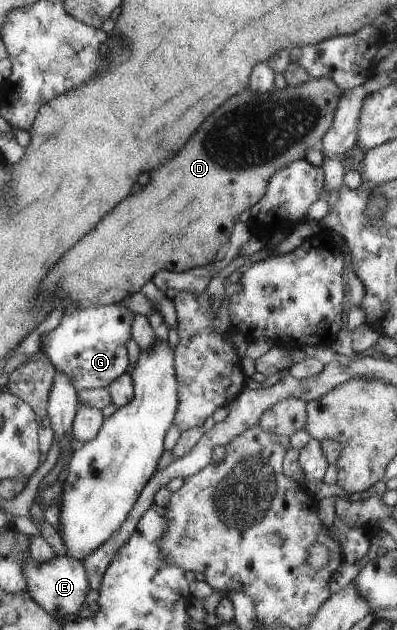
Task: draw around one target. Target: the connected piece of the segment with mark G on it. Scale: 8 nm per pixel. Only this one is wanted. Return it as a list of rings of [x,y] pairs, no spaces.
[[[77,302],[67,304],[61,316],[61,322],[50,332],[41,336],[40,350],[49,358],[51,364],[59,372],[63,372],[74,390],[86,390],[108,387],[113,380],[124,375],[129,368],[125,344],[131,339],[132,322],[135,314],[119,304],[107,304],[80,307]]]

